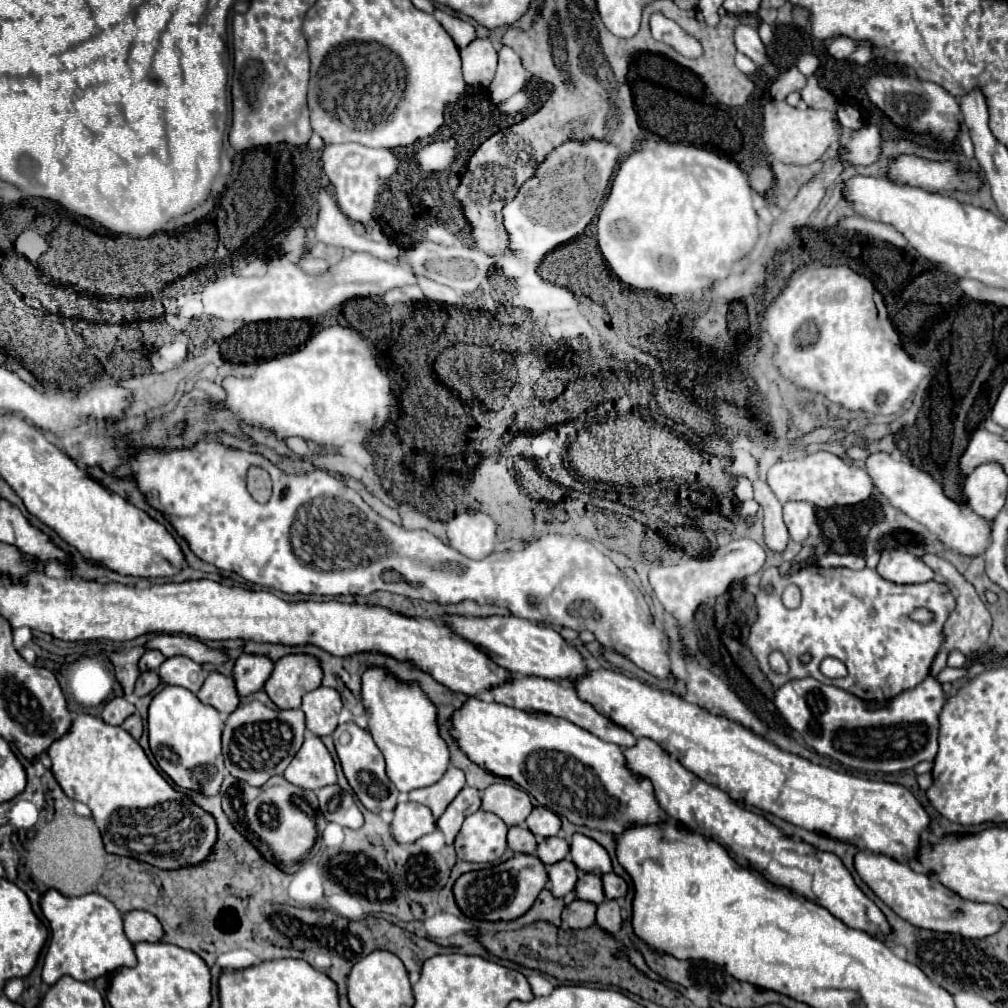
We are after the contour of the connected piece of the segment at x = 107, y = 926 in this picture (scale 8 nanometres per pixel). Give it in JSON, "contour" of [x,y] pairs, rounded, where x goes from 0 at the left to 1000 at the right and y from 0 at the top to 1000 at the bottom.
{"contour":[[[47,883],[41,893],[41,905],[51,921],[51,935],[43,956],[43,972],[47,976],[55,976],[61,968],[86,974],[120,958],[130,960],[136,956],[132,937],[122,925],[122,907],[100,887],[66,891],[57,883]]]}

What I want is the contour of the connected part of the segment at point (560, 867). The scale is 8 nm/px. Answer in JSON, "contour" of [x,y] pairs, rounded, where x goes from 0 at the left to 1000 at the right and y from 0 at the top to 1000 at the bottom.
{"contour":[[[561,851],[555,857],[543,859],[543,867],[545,867],[545,877],[547,877],[547,887],[551,891],[559,891],[564,885],[568,885],[570,875],[572,875],[572,859]]]}

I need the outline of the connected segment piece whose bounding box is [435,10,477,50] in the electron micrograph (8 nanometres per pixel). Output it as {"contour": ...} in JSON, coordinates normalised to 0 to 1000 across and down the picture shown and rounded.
{"contour":[[[438,10],[432,12],[432,18],[438,22],[438,26],[443,30],[443,34],[449,38],[449,42],[451,42],[453,48],[457,48],[457,50],[459,50],[461,46],[465,46],[465,44],[473,38],[473,30],[471,30],[465,22],[457,20],[457,18],[445,16],[445,14],[438,12]]]}

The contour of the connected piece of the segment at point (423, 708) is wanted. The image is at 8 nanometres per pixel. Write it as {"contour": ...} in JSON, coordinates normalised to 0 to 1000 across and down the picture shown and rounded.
{"contour":[[[368,663],[360,671],[360,698],[368,716],[368,730],[384,756],[384,770],[396,786],[432,778],[445,762],[445,744],[436,732],[432,700],[414,679],[400,679],[382,665]]]}

